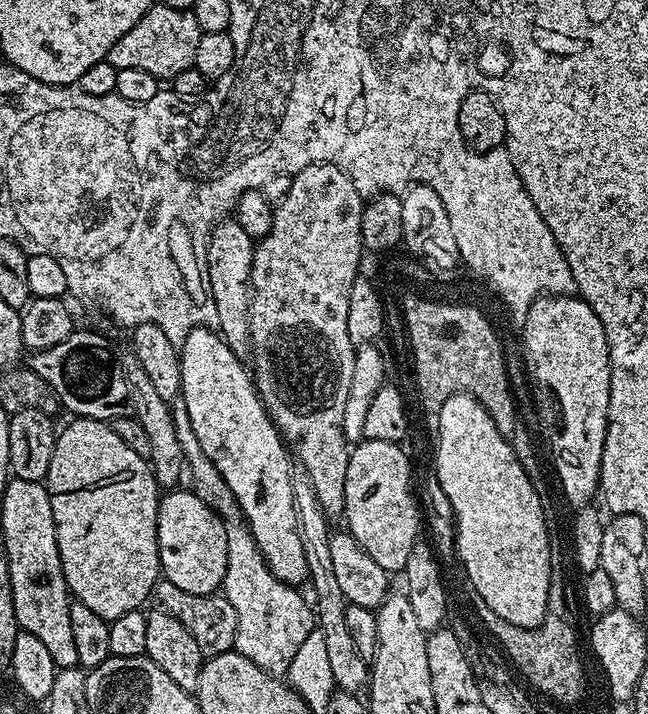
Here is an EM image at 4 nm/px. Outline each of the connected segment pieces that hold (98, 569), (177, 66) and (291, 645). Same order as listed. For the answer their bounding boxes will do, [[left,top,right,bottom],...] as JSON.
[[46,416,162,622],[106,2,201,82],[218,504,314,673]]

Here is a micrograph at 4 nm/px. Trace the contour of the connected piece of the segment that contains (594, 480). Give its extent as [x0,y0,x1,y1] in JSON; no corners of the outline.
[522,294,610,506]

